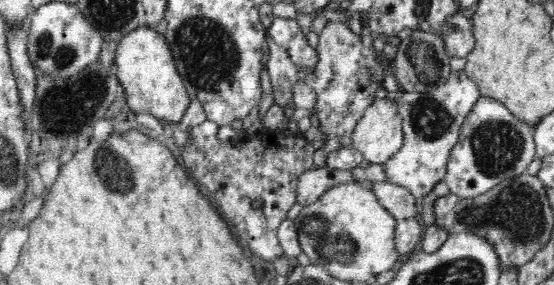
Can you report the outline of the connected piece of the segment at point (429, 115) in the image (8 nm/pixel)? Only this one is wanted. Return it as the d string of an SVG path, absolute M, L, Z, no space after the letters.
M463 71L450 72L447 81L432 88L430 92L407 92L395 99L403 126L403 145L401 149L384 163L385 175L389 183L409 189L415 197L427 195L433 187L444 180L448 155L460 135L460 127L465 117L471 111L472 105L479 99L480 89L477 84L467 77Z

